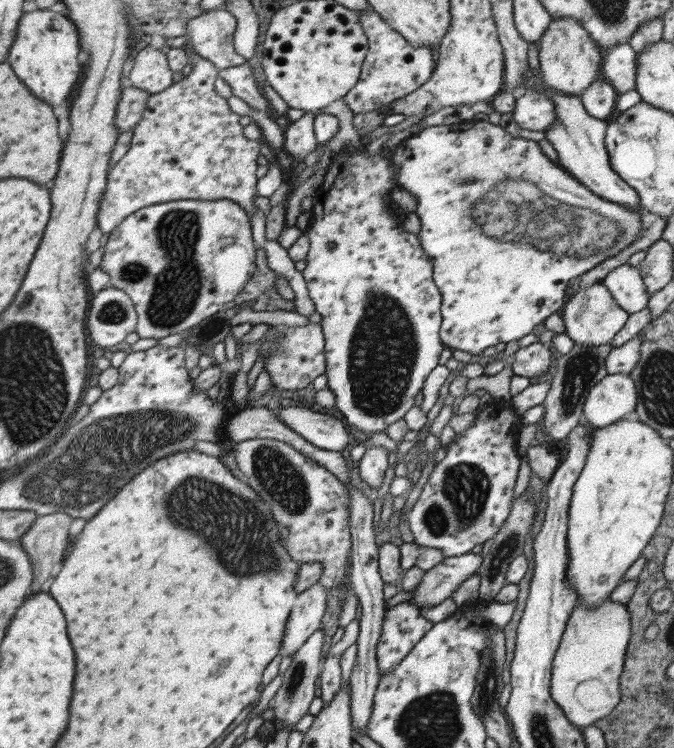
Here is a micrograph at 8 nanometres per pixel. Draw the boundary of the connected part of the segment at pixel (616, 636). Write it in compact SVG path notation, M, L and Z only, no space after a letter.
M606 600L598 608L588 608L586 604L576 604L572 616L568 618L568 626L564 630L562 642L559 643L552 664L550 681L551 697L562 707L564 714L581 731L587 726L606 722L615 713L615 706L621 700L623 691L621 675L624 670L625 652L631 638L631 617L624 604Z

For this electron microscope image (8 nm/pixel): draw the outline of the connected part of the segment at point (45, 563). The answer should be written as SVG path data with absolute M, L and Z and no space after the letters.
M54 512L52 514L39 516L32 523L32 526L19 538L20 544L28 553L29 560L34 566L34 576L36 576L36 570L42 574L42 576L36 576L38 584L32 586L32 594L42 588L42 584L46 582L46 578L50 578L48 574L52 572L54 564L62 560L62 556L64 556L64 552L66 552L66 548L68 548L68 528L70 528L73 519L74 518L64 512Z

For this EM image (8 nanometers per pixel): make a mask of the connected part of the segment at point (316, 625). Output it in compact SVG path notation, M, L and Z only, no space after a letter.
M314 584L298 593L298 600L288 616L286 632L282 637L280 653L283 657L292 657L308 637L321 628L327 600L328 590L321 584Z

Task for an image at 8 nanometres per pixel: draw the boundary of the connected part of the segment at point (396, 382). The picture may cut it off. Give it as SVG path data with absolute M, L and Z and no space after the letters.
M366 148L354 150L354 152L342 152L337 154L330 162L330 169L327 170L324 184L314 196L312 210L312 221L309 228L304 232L309 238L310 250L306 256L306 268L302 271L307 284L308 294L315 304L316 312L320 314L321 327L325 338L325 359L327 387L334 393L335 406L342 412L346 422L356 426L358 430L371 435L377 432L386 432L390 424L404 418L404 414L414 406L414 398L421 392L426 377L438 366L440 353L445 347L441 341L439 330L441 329L441 294L439 288L433 281L433 266L430 257L422 251L420 239L417 234L408 233L404 230L403 222L405 215L390 201L390 207L394 208L397 217L390 215L390 211L384 204L383 197L391 196L396 183L395 166L392 165L392 152L385 148L379 154L370 157Z

